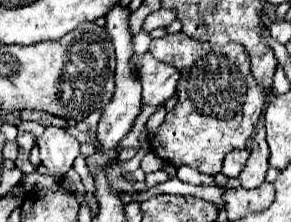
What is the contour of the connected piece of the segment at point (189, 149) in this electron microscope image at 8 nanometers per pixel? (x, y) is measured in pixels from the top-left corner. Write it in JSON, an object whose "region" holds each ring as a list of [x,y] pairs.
{"region":[[[183,32],[153,40],[149,52],[157,60],[173,64],[181,70],[177,104],[165,116],[165,122],[157,128],[157,132],[151,134],[151,150],[175,166],[189,164],[191,168],[211,176],[221,172],[225,154],[245,148],[269,94],[265,88],[255,84],[247,52],[215,50],[207,42],[183,36]]]}

